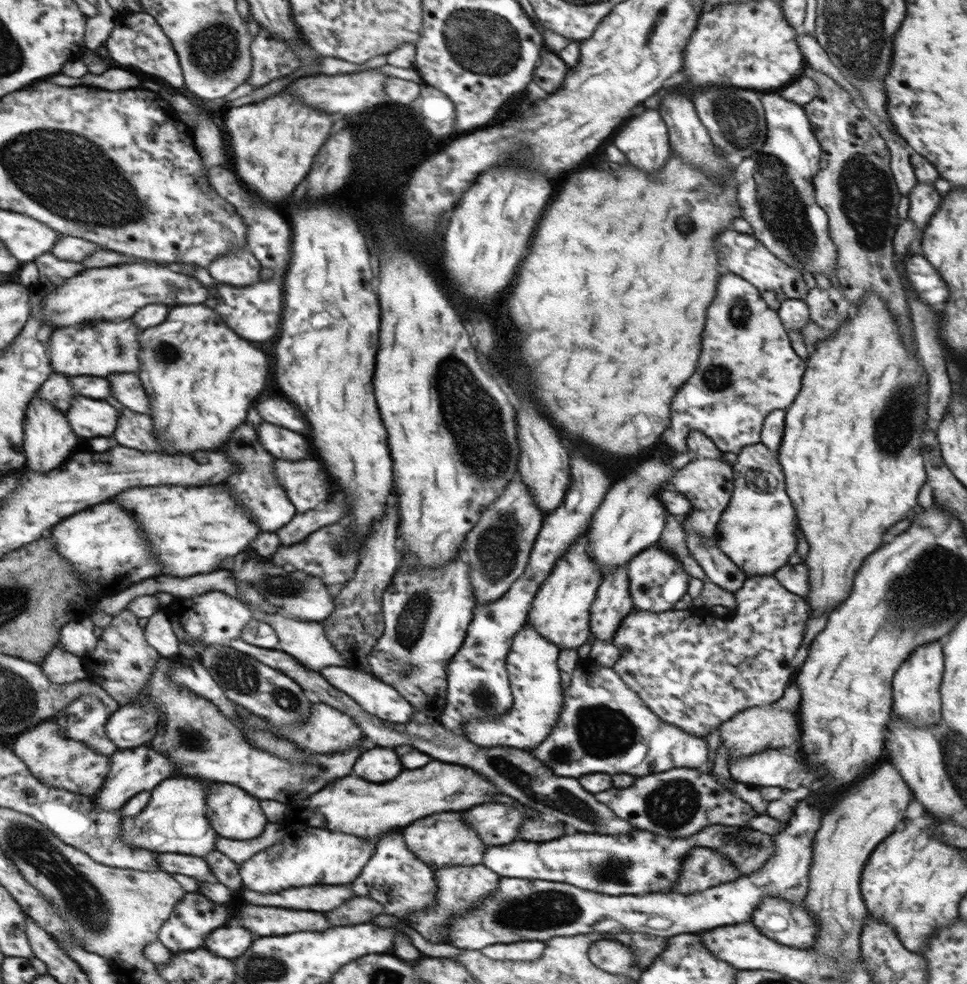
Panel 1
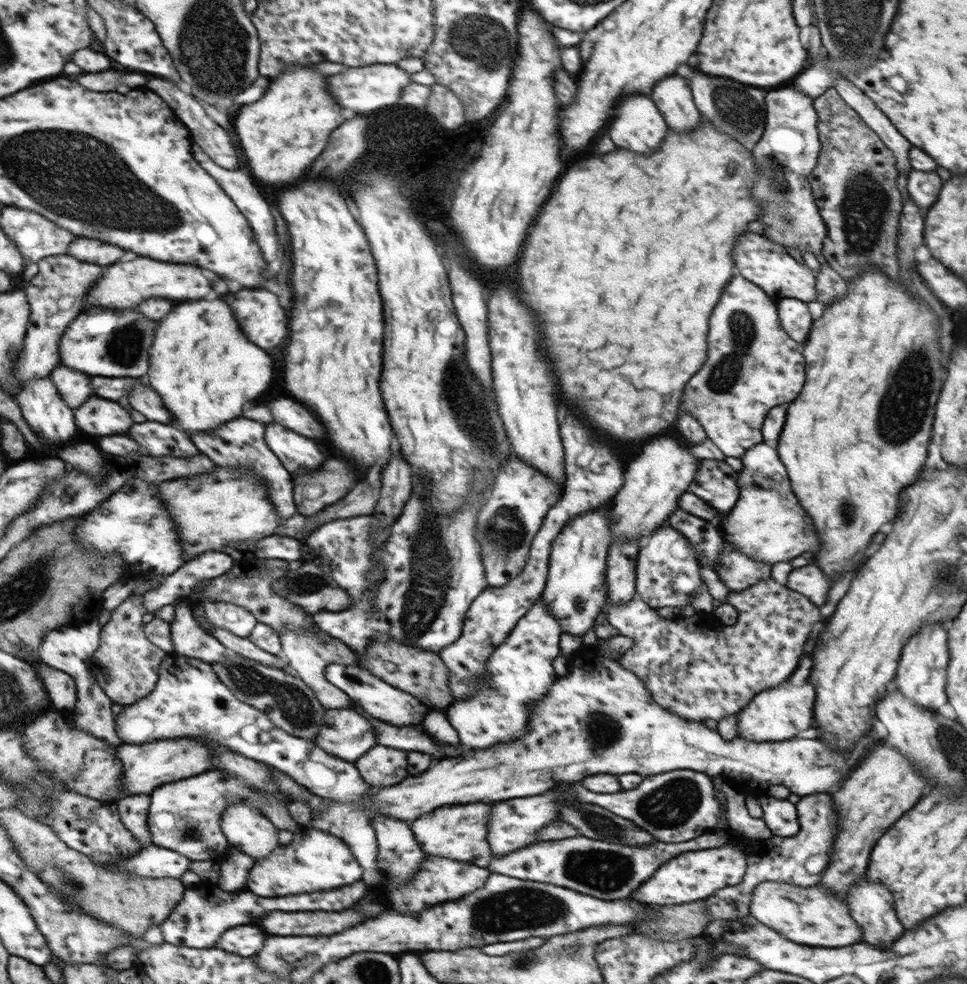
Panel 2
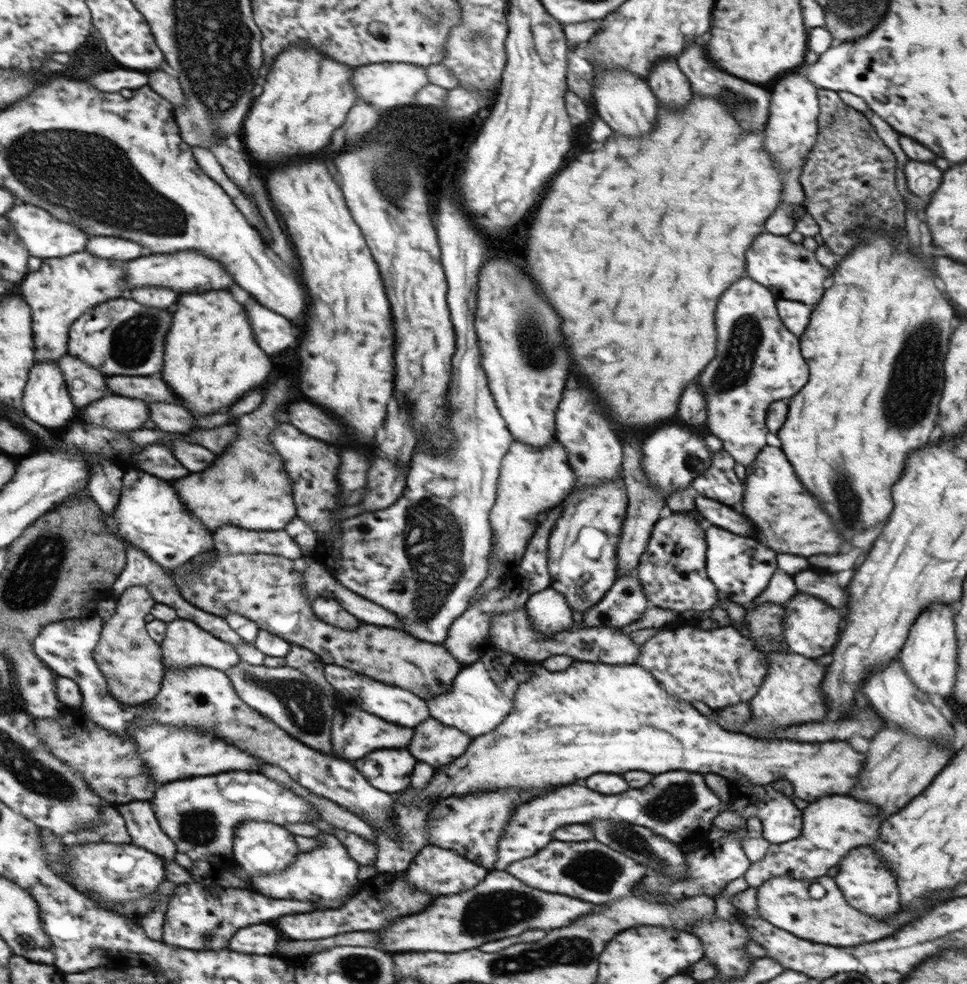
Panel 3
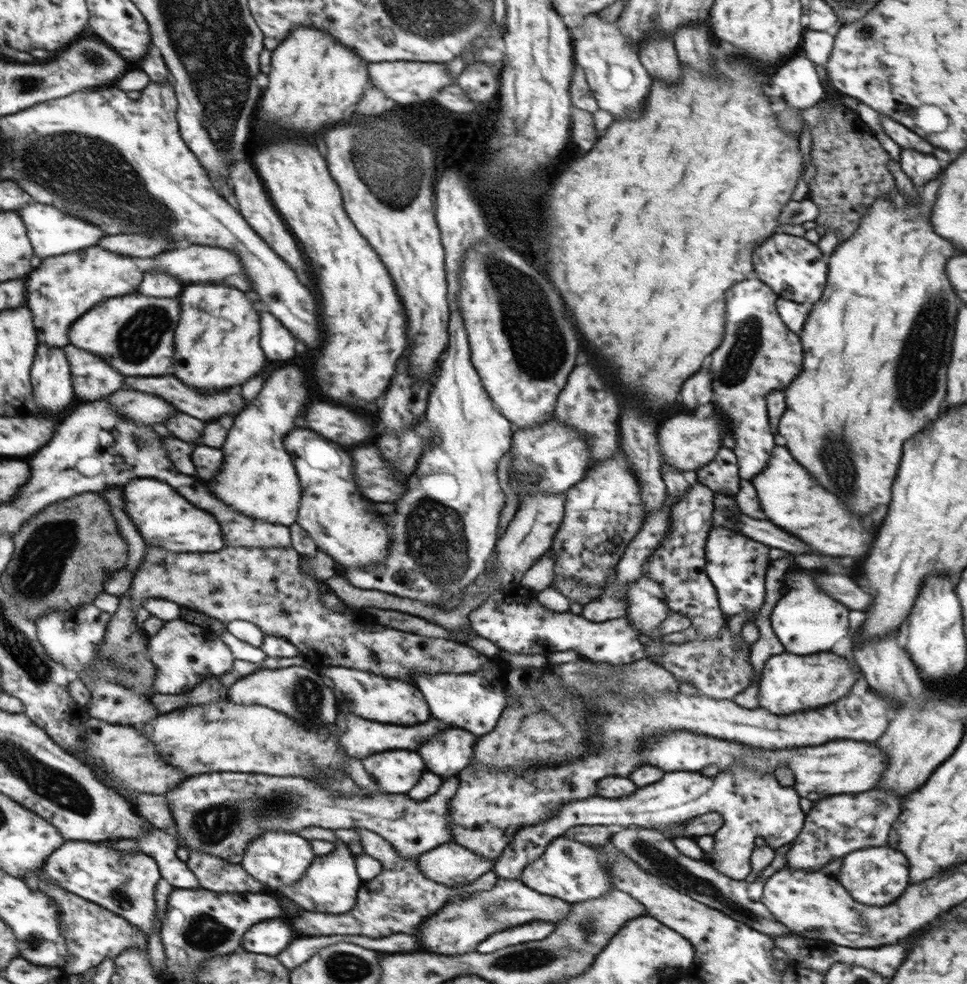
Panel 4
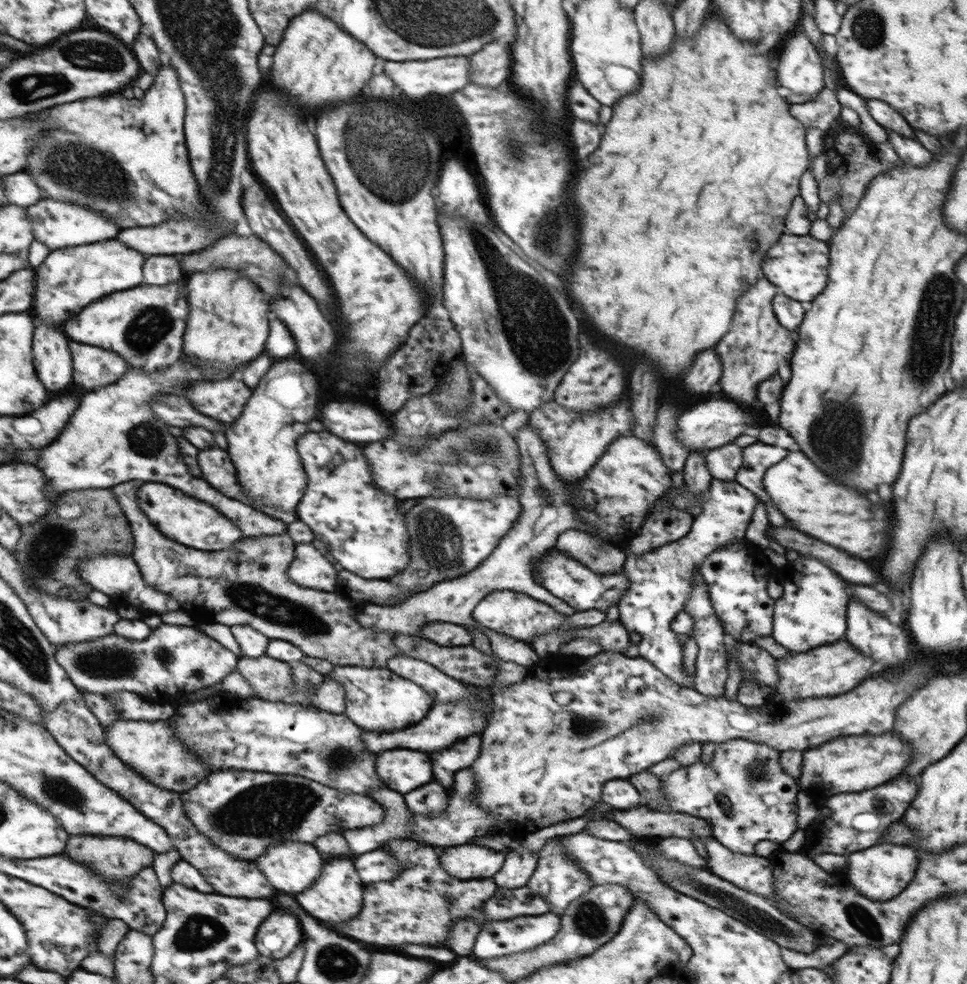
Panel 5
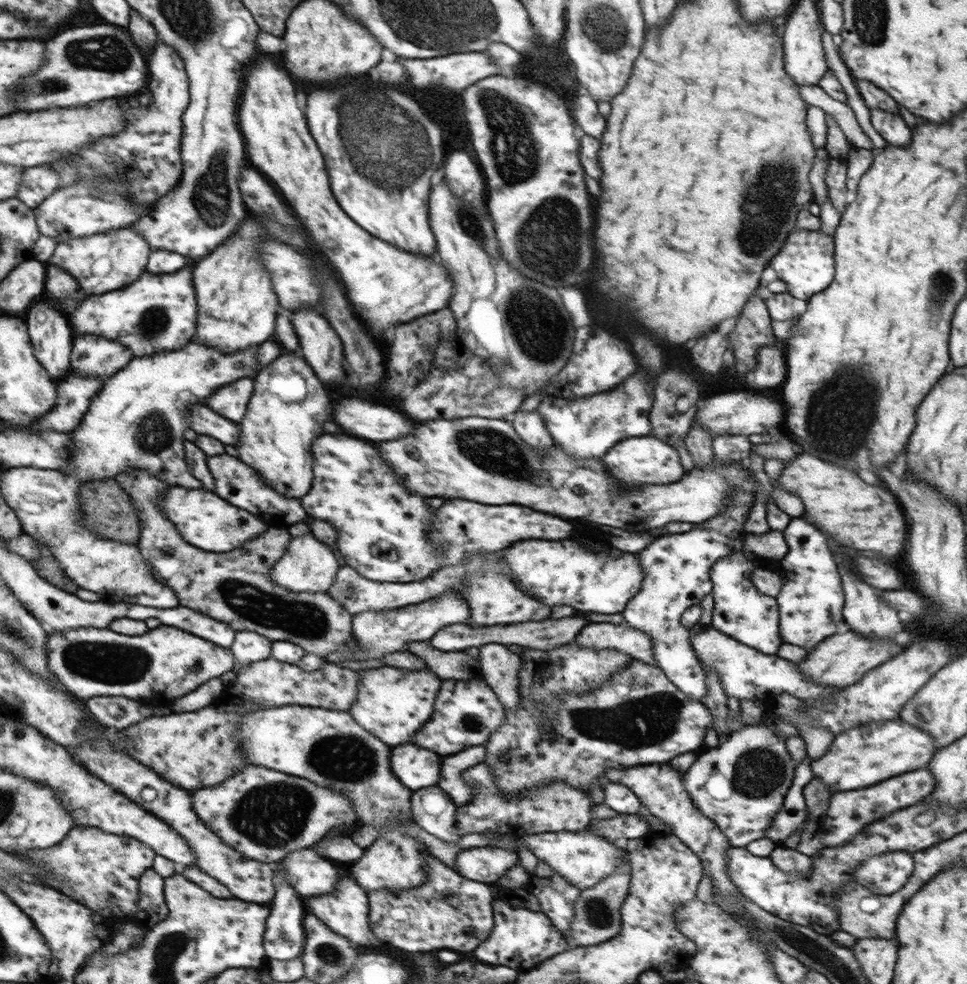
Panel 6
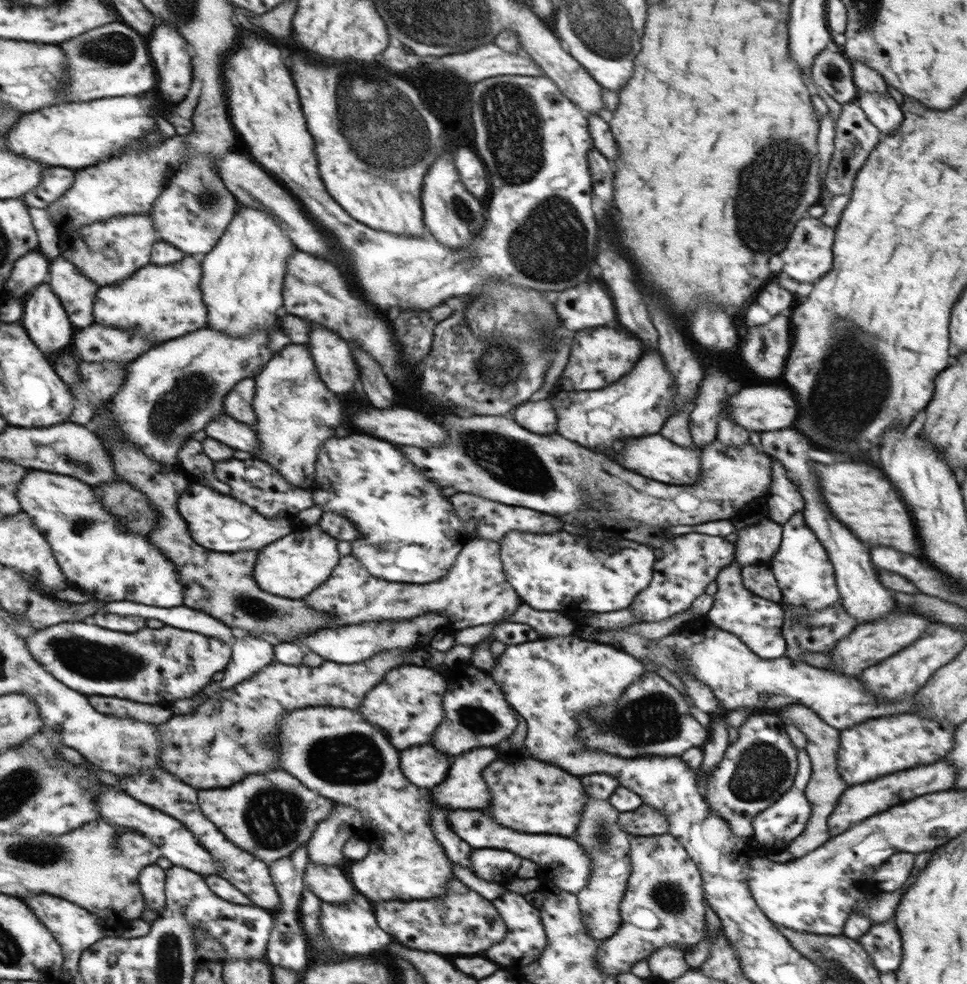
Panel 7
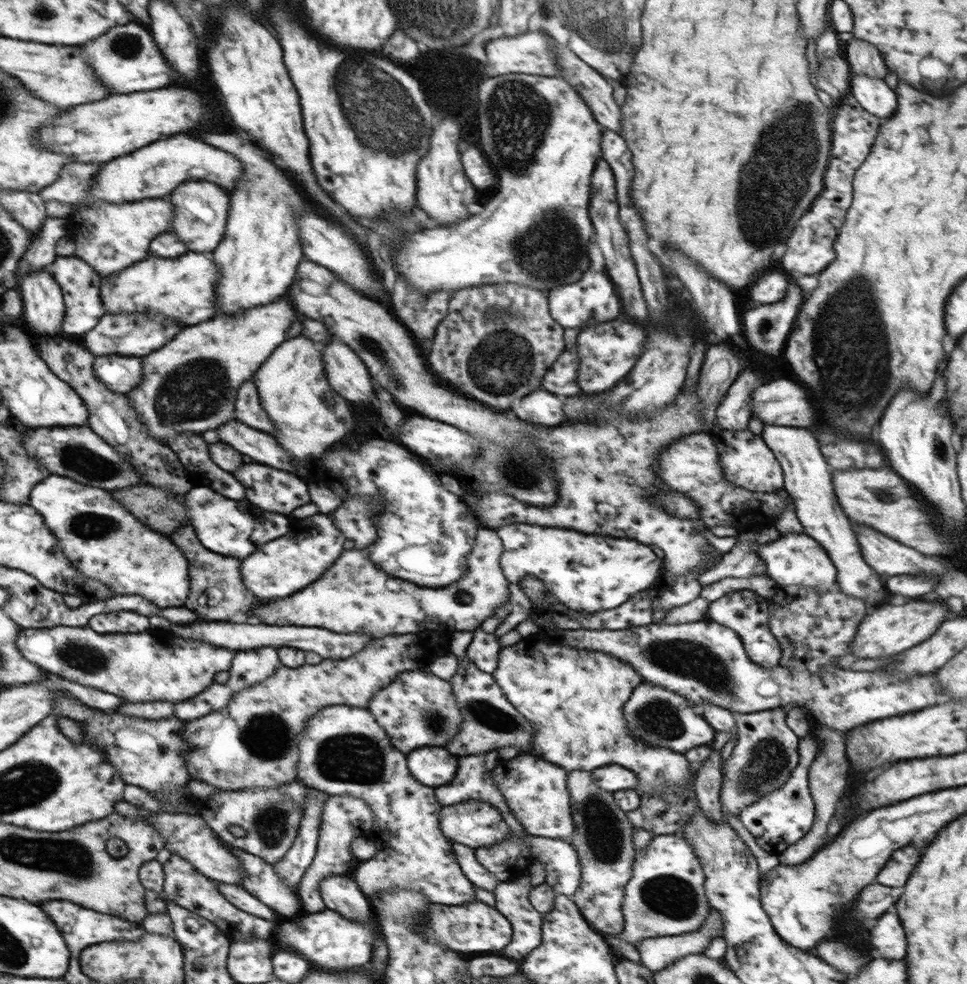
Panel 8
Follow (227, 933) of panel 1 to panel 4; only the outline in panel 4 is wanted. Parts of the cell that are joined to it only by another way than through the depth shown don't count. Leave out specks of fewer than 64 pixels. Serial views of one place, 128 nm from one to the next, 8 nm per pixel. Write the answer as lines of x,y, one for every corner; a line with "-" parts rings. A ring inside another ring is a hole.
274,918
274,920
268,920
266,924
254,924
252,932
248,932
248,940
244,940
243,947
251,953
276,956
294,938
296,934
292,926
282,918

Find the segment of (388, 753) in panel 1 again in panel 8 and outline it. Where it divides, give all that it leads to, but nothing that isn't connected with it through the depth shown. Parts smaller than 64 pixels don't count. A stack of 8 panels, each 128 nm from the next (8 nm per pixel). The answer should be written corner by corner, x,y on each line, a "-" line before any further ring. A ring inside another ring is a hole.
444,747
418,748
416,752
408,754
408,768
412,776
429,787
440,787
448,784
456,770
458,760

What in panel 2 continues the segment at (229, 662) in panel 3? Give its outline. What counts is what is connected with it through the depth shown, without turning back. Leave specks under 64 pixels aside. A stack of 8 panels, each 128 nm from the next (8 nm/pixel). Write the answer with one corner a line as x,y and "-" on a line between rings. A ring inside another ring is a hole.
176,603
175,619
171,622
171,640
174,650
171,654
188,656
218,664
228,658
228,648
199,624
190,604

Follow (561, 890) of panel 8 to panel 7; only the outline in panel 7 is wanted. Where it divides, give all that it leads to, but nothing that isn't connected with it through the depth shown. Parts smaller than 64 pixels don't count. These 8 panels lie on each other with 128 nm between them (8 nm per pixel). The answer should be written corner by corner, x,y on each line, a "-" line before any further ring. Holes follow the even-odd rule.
478,809
448,810
448,824
452,831
472,849
494,848
510,850
523,860
535,863
540,871
547,873
556,886
566,892
579,893
590,881
591,862
586,852
572,839
572,836
528,835
512,828
499,825
494,817

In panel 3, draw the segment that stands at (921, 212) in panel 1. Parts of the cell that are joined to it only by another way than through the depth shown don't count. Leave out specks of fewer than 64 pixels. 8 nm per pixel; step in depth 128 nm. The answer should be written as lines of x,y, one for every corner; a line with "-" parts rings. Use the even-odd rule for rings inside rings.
909,160
903,168
910,192
919,197
931,196
942,182
943,172
934,162

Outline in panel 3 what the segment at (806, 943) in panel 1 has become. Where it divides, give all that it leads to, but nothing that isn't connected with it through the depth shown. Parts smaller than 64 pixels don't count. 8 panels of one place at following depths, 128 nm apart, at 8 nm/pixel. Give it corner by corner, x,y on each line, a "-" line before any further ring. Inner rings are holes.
827,875
817,879
776,876
764,881
756,888
756,891
757,910
760,918
798,938
835,947
855,947
864,943
876,942
882,938
888,938
888,936
892,937
892,934
898,932
902,926
924,916
924,912
916,912
916,910
908,910
900,906
898,914
890,917
890,920
880,922
880,920
850,907
835,879
-
814,882
822,884
826,890
825,896
822,896
820,900
812,898
808,891

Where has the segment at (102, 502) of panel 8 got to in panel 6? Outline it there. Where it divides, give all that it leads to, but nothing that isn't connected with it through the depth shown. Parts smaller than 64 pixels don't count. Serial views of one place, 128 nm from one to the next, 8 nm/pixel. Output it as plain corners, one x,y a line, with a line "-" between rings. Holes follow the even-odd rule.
14,468
6,470
2,476
1,489
6,503
19,516
23,531
52,550
67,577
74,580
79,588
104,598
104,592
110,592
110,602
130,602
142,606
156,604
156,608
178,606
174,590
168,588
166,583
162,584
160,578
155,576
138,545
108,539
95,532
95,528
88,527
83,502
79,498
82,492
80,479
57,470

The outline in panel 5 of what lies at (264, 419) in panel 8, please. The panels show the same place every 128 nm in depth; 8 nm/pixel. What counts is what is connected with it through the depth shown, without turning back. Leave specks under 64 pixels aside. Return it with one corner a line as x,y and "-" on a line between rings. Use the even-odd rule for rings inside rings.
239,377
195,383
188,390
182,392
184,398
209,418
227,425
238,420
252,394
252,388

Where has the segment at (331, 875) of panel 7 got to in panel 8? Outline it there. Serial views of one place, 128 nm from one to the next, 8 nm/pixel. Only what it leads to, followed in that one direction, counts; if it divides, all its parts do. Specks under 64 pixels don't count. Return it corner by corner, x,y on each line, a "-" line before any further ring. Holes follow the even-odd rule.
335,875
322,880
320,895
325,903
325,909
366,924
370,922
371,917
375,918
371,903
353,878

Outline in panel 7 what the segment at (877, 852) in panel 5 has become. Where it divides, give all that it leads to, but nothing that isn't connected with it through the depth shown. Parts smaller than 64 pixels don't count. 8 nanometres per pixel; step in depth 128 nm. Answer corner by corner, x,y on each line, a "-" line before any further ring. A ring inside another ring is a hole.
898,852
876,870
873,881
883,892
893,892
904,886
911,877
917,854

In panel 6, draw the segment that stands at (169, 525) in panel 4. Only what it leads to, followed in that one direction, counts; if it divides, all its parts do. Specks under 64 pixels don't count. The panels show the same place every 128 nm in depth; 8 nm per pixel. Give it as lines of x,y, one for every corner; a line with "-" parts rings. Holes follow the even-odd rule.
171,487
162,497
164,515
176,525
184,540
208,552
230,552
269,530
269,525
248,509
236,508
214,491

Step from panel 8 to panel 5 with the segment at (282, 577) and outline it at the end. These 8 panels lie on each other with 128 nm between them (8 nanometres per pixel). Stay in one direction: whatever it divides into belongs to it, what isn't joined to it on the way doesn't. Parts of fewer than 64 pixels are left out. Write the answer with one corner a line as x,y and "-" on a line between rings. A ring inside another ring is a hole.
295,543
295,555
288,578
304,588
333,592
337,584
335,562
317,543

